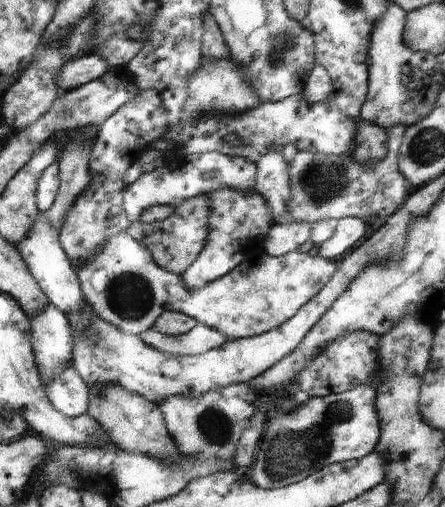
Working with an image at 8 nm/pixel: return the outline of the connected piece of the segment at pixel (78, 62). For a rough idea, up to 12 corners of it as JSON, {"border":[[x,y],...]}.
{"border":[[98,54],[72,58],[59,87],[70,92],[113,71]]}

